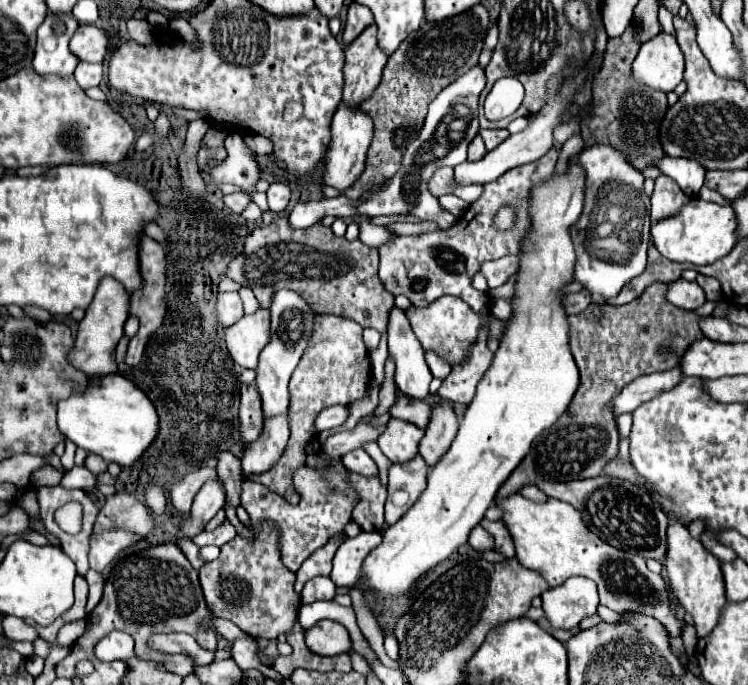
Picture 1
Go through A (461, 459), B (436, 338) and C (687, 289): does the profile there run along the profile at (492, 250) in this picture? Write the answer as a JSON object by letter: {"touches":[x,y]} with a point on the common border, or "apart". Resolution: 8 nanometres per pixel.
{"A":{"touches":[527,209]},"B":{"touches":[456,296]},"C":"apart"}

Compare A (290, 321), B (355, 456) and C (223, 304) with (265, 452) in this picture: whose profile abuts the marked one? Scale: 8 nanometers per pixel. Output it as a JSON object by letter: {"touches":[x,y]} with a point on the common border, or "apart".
{"A":{"touches":[275,416]},"B":"apart","C":"apart"}

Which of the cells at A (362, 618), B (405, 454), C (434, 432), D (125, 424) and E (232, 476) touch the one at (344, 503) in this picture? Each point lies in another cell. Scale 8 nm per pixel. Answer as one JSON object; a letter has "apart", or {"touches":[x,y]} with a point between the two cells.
{"A":"apart","B":"apart","C":"apart","D":"apart","E":{"touches":[240,492]}}

